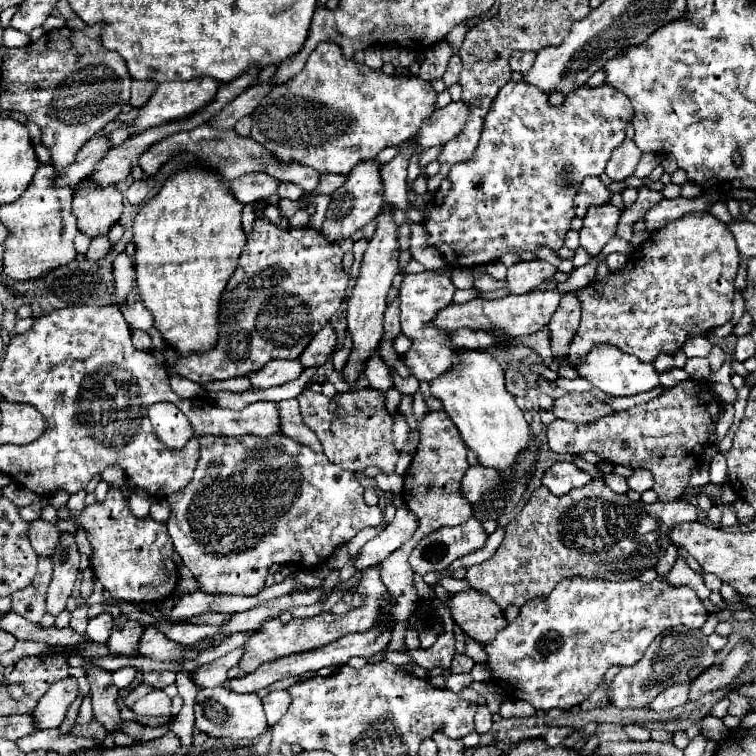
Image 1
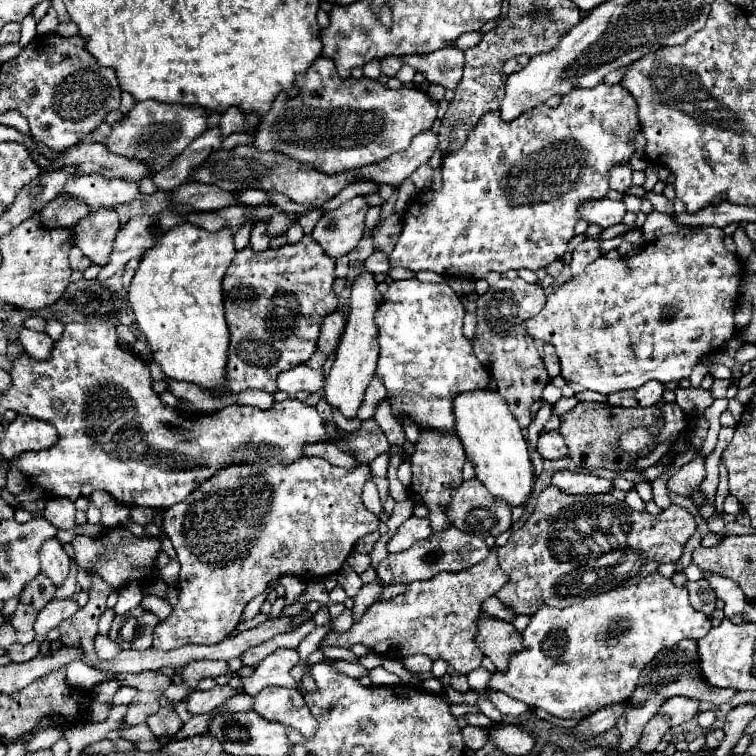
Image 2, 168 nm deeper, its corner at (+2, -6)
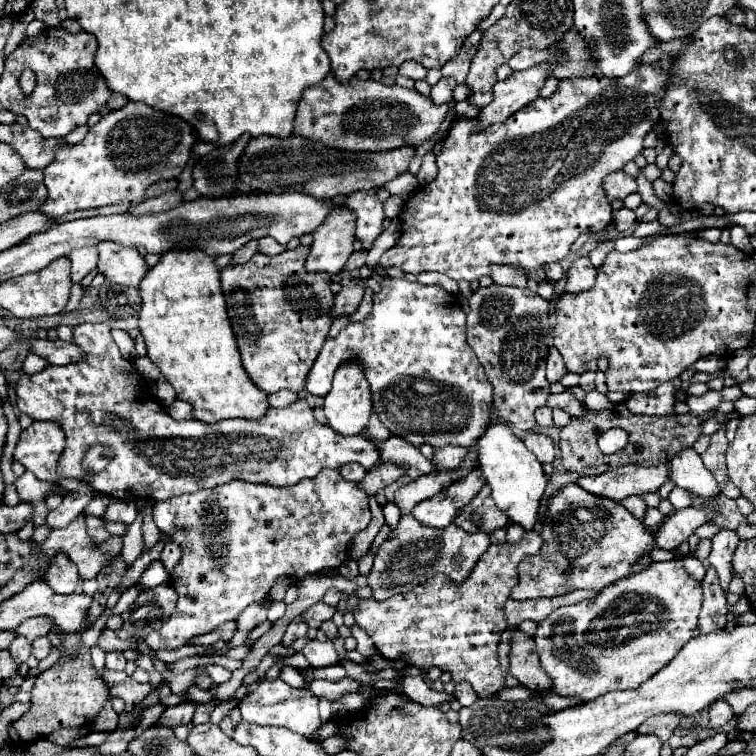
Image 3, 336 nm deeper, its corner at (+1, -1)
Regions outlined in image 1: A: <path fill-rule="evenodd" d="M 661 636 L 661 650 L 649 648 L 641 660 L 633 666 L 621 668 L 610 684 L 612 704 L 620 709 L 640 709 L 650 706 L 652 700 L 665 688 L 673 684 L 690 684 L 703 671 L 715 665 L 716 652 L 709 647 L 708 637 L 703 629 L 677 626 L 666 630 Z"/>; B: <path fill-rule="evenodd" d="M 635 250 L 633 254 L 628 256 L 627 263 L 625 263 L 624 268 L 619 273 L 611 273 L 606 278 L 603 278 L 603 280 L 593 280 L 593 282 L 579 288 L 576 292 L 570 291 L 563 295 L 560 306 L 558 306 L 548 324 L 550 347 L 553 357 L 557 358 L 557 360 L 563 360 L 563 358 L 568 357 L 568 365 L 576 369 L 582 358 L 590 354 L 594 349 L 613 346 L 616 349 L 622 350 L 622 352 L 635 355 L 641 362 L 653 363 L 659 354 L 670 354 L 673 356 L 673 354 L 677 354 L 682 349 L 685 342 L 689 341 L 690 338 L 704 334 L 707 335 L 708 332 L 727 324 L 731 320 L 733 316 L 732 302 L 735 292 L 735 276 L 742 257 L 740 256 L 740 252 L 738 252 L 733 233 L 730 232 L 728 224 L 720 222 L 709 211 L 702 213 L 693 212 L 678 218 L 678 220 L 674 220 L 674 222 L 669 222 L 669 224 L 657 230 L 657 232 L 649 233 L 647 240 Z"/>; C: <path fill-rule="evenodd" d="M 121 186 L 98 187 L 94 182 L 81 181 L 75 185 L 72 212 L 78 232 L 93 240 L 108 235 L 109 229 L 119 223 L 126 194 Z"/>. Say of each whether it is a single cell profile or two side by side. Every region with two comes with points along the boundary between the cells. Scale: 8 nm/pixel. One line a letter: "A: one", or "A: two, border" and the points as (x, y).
A: one
B: two, border (575, 292), (580, 304), (580, 316), (576, 332), (568, 347), (568, 356)
C: one

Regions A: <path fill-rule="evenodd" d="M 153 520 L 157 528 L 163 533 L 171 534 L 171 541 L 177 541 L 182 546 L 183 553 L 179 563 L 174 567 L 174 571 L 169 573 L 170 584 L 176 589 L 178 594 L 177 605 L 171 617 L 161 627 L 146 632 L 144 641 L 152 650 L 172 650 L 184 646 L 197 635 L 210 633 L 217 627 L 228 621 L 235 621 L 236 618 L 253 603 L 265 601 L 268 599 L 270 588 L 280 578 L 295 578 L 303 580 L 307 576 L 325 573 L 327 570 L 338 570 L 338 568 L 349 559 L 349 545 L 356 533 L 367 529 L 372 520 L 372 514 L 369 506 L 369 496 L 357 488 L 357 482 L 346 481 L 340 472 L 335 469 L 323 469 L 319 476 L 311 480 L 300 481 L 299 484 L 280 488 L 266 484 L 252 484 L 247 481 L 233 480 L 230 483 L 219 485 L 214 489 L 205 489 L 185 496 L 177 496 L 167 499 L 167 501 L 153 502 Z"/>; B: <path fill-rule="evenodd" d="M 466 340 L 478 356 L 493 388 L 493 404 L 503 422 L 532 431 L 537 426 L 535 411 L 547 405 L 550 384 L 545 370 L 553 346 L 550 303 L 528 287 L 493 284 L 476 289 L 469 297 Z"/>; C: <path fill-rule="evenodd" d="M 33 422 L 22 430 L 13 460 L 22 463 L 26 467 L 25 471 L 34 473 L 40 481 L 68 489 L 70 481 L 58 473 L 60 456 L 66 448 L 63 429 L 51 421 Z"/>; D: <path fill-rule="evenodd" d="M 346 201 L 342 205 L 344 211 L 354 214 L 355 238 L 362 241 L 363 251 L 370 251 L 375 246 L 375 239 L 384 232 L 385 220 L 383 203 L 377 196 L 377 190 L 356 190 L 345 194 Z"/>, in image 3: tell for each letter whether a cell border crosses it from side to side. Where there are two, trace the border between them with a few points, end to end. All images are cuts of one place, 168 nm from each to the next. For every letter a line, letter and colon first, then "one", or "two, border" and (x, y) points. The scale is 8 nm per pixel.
A: one
B: one
C: one
D: one

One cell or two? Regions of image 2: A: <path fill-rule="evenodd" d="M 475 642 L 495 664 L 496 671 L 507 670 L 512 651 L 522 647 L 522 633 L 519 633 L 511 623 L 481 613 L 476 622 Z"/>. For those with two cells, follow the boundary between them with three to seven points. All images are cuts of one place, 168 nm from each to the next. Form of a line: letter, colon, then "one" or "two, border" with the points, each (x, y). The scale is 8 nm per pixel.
A: one

